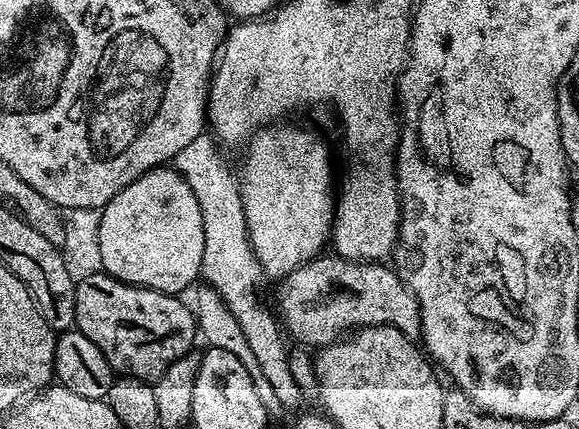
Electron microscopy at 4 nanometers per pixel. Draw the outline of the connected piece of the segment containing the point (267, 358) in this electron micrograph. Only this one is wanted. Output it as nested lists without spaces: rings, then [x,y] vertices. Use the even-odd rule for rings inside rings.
[[[202,133],[183,147],[173,162],[174,168],[186,179],[201,209],[205,232],[201,277],[222,297],[223,304],[239,323],[242,340],[248,343],[251,359],[253,357],[274,397],[285,408],[293,409],[301,405],[303,400],[291,374],[289,349],[285,347],[278,318],[259,305],[257,287],[260,279],[263,279],[263,272],[248,243],[247,224],[236,176],[225,165],[218,148],[218,142],[210,134]]]

